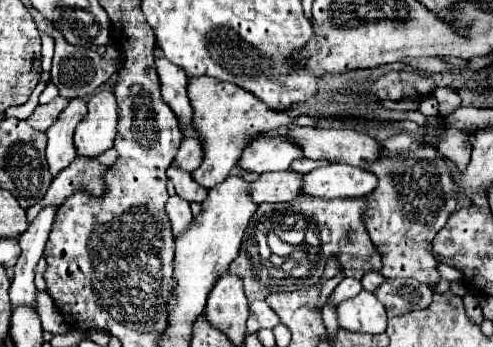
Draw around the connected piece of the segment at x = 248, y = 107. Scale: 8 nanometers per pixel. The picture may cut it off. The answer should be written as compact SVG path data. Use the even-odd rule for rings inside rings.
M214 77L188 79L188 97L194 107L194 125L200 131L200 141L204 147L204 161L196 171L192 171L192 177L206 189L212 189L230 175L230 169L238 163L242 149L252 137L284 123L292 123L294 119L294 115L270 111L270 107L266 107L256 95L250 95L250 91L242 91L242 87L234 87L234 83L222 83Z

